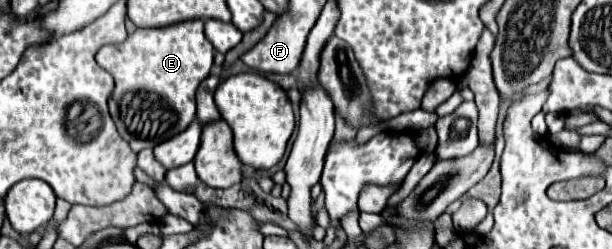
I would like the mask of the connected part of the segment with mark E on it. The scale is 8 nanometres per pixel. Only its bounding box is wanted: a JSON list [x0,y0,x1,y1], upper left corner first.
[96,19,214,153]

